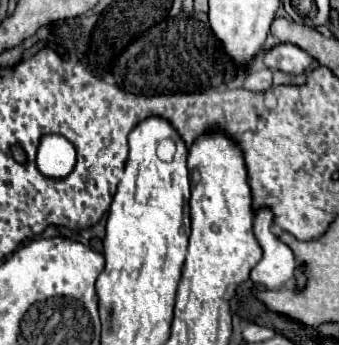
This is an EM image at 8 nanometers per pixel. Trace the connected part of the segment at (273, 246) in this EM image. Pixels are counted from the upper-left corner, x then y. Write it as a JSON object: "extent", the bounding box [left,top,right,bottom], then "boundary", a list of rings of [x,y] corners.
{"extent":[251,210,297,288],"boundary":[[[259,210],[255,216],[255,238],[263,250],[261,262],[251,270],[251,280],[263,288],[283,288],[297,270],[297,262],[289,246],[285,246],[273,232],[271,232],[273,216],[269,210]]]}

